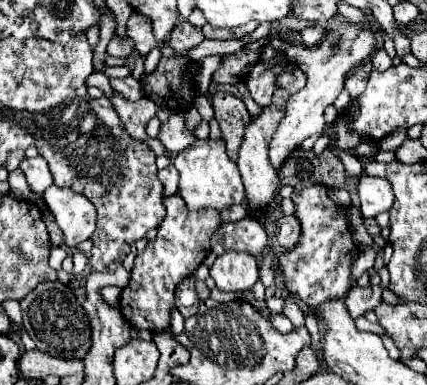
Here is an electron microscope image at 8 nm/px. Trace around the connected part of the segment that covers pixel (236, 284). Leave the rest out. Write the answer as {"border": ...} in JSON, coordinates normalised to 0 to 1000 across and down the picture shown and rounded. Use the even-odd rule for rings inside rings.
{"border":[[[534,652],[492,694],[492,719],[515,756],[576,756],[604,730],[604,683],[585,657]]]}

